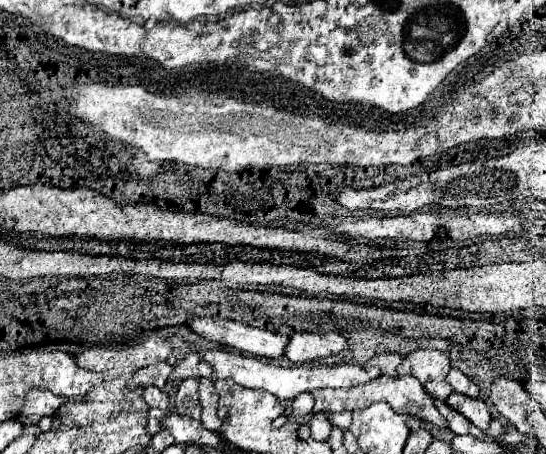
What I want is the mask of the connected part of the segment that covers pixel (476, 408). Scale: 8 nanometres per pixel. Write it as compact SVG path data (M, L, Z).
M453 393L453 395L449 395L447 405L449 405L451 409L459 411L461 415L465 415L465 417L467 417L473 425L477 425L483 433L487 433L491 415L489 415L489 411L487 411L487 405L485 405L481 399L471 399L471 397Z

